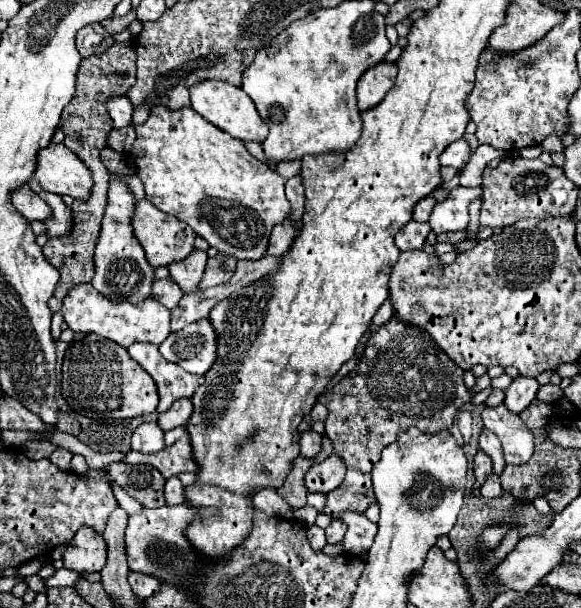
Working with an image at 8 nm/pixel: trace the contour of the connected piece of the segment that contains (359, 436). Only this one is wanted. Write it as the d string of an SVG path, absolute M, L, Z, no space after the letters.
M391 317L375 333L371 333L357 367L349 375L345 375L337 385L321 393L317 399L329 409L329 415L325 419L327 437L333 441L335 453L343 457L347 465L343 483L327 493L327 503L323 507L323 513L331 519L339 519L339 515L343 515L345 511L359 511L363 515L369 509L369 505L375 503L375 493L371 487L371 469L379 461L383 447L393 443L397 439L397 433L409 427L417 427L429 433L439 433L443 429L449 429L453 425L455 415L469 399L471 393L463 383L463 369L451 363L451 359L437 347L431 335L411 323Z

